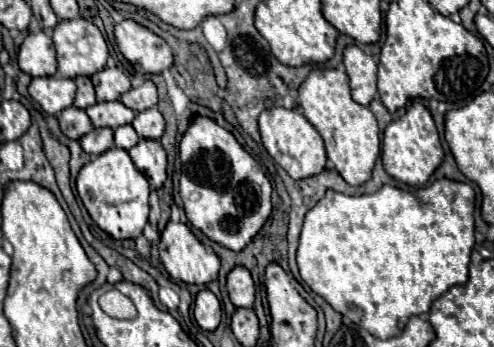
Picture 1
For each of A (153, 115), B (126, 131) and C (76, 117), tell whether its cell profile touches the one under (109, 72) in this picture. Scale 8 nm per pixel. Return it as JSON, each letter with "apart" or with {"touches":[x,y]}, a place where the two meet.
{"A":"apart","B":"apart","C":"apart"}

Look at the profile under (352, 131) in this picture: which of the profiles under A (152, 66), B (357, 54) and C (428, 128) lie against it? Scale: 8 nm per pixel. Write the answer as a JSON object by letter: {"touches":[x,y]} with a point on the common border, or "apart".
{"A":"apart","B":{"touches":[350,90]},"C":{"touches":[380,144]}}

